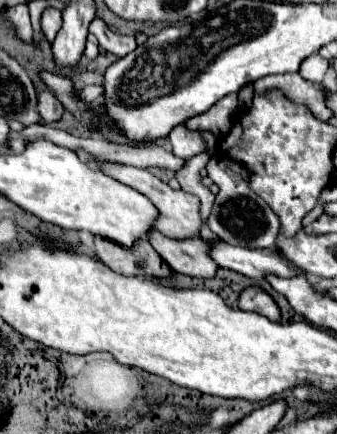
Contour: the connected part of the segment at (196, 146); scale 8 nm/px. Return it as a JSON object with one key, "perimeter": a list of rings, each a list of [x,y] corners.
{"perimeter":[[[178,124],[170,134],[168,134],[168,140],[172,144],[172,150],[176,156],[180,158],[192,158],[196,154],[216,154],[216,146],[206,146],[204,138],[202,138],[202,132],[196,130],[188,130],[186,124]]]}

